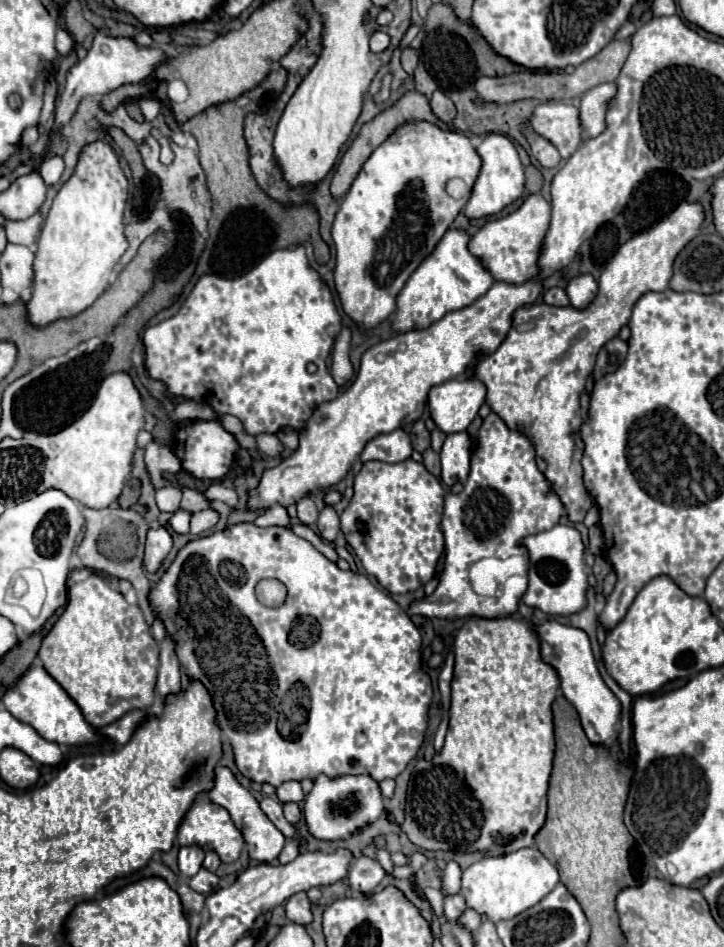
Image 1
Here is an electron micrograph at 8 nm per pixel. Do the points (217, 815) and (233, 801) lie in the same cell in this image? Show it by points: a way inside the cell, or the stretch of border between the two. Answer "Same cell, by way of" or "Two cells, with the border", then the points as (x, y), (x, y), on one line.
Two cells, with the border (207, 796), (211, 802), (227, 809), (233, 822), (243, 833), (246, 845)

